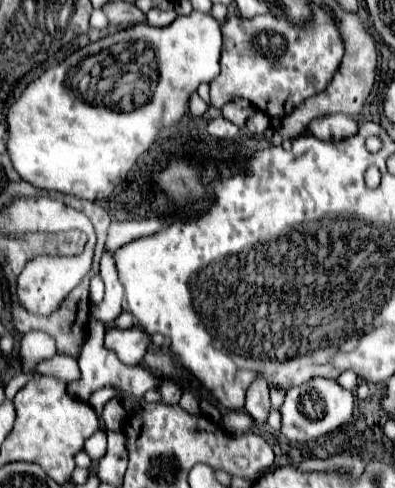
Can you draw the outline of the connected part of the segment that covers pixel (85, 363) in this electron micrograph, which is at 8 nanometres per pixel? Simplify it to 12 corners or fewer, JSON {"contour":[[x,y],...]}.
{"contour":[[90,321],[78,361],[82,379],[68,393],[88,401],[106,385],[144,395],[162,385],[150,371],[130,371],[104,345],[106,325]]}

